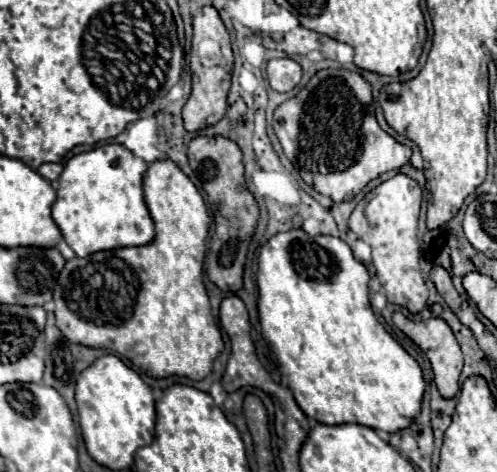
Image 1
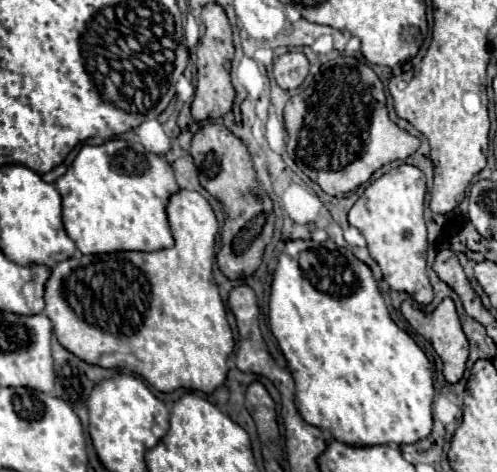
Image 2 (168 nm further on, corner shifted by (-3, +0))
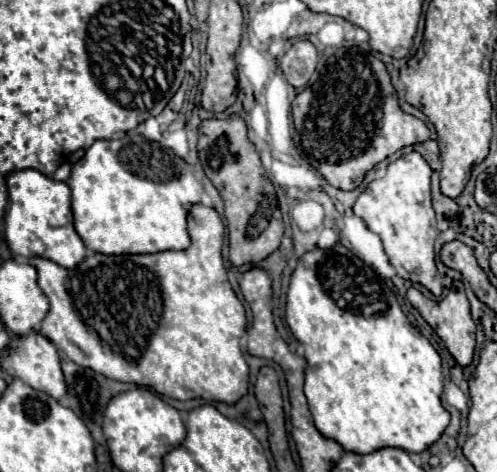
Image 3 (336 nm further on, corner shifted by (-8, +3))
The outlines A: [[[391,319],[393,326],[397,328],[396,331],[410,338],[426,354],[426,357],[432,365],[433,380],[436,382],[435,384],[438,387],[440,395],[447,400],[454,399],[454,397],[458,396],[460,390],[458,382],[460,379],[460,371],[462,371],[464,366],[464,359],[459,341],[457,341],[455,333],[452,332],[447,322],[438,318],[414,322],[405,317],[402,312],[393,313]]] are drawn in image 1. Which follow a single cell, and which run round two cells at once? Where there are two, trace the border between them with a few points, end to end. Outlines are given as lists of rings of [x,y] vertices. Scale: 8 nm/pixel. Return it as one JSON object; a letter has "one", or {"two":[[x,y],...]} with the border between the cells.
{"A":"one"}

